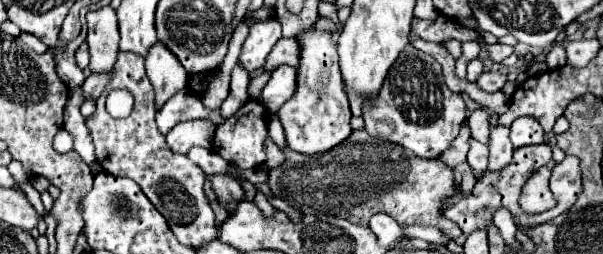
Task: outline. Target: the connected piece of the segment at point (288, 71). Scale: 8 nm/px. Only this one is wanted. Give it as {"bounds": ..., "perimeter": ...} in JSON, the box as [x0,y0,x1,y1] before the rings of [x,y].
{"bounds":[260,65,297,114],"perimeter":[[[288,65],[279,66],[272,72],[272,78],[263,88],[260,97],[260,101],[272,114],[276,114],[280,104],[284,104],[296,92],[296,76],[297,71]]]}

